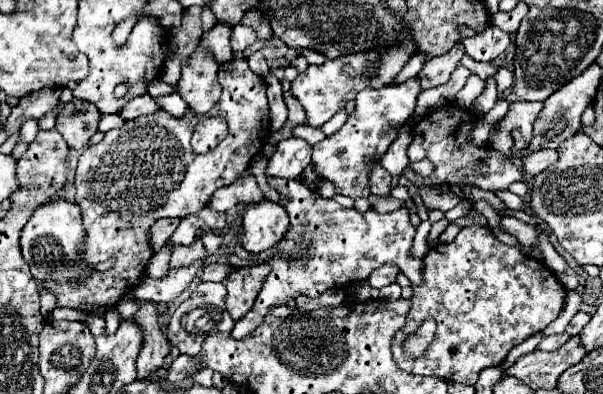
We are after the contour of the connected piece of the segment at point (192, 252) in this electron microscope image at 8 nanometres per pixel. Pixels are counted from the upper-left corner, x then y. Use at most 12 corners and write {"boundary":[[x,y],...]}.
{"boundary":[[201,241],[189,247],[175,245],[171,255],[173,269],[185,267],[203,257]]}

